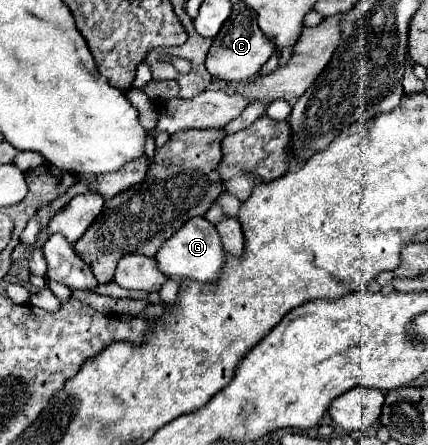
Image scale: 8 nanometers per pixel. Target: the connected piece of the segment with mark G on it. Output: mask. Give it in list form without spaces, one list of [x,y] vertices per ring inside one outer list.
[[[191,218],[179,232],[175,232],[169,240],[163,242],[161,250],[157,250],[155,254],[155,264],[161,274],[177,282],[181,282],[183,278],[191,278],[201,284],[219,282],[225,268],[225,250],[221,246],[215,224],[205,218]]]

